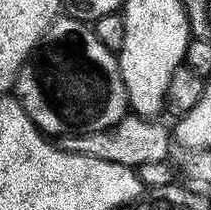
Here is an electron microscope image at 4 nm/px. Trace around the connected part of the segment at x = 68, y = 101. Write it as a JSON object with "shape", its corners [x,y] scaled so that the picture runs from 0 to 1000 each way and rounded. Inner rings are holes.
{"shape":[[[341,76],[275,81],[213,157],[147,329],[95,376],[95,429],[100,505],[218,648],[469,629],[526,610],[616,519],[559,262],[488,229],[436,119]]]}

